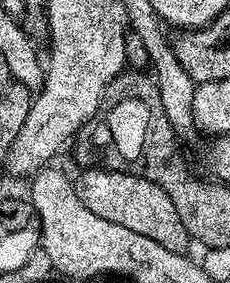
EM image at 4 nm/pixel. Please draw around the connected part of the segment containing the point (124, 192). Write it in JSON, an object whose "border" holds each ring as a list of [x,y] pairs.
{"border":[[[87,168],[80,174],[82,175],[81,177],[76,177],[75,187],[79,198],[83,202],[83,206],[87,206],[87,210],[91,210],[91,214],[99,214],[99,218],[107,218],[107,222],[115,222],[115,226],[127,226],[127,230],[135,230],[135,234],[143,234],[143,238],[151,238],[155,242],[159,242],[159,246],[163,246],[163,250],[171,250],[172,252],[180,252],[182,254],[190,251],[188,248],[191,245],[191,239],[187,227],[183,226],[183,218],[175,210],[175,205],[171,202],[171,198],[167,198],[167,190],[163,190],[155,182],[151,182],[142,176],[136,176],[130,172],[112,172],[109,168]]]}

